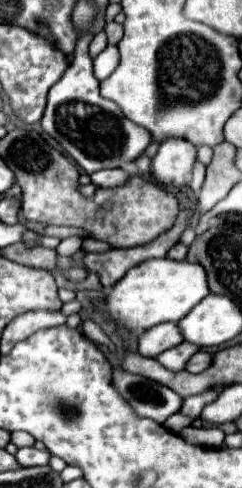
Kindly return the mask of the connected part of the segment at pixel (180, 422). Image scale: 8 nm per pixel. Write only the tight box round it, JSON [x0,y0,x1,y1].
[164,412,196,432]

